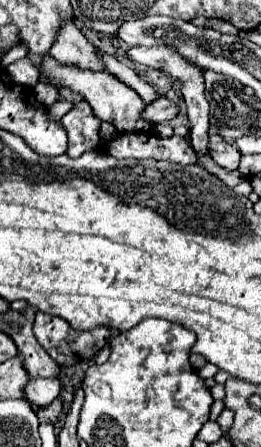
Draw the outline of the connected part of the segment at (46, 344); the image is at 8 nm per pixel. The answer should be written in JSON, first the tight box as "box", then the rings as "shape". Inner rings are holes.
{"box":[34,314,106,366],"shape":[[[36,314],[34,334],[40,346],[60,364],[74,366],[84,360],[94,360],[106,342],[96,342],[92,332],[74,330],[66,320],[50,314]]]}

